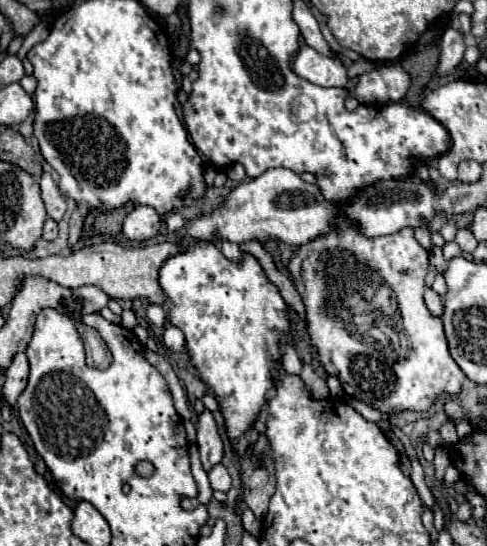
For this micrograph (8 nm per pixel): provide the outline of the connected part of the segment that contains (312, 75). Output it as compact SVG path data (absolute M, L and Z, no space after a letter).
M307 45L299 49L295 63L293 63L293 71L301 79L307 79L309 83L315 83L321 87L345 87L347 85L347 69L343 67L343 63L339 59L325 57Z

